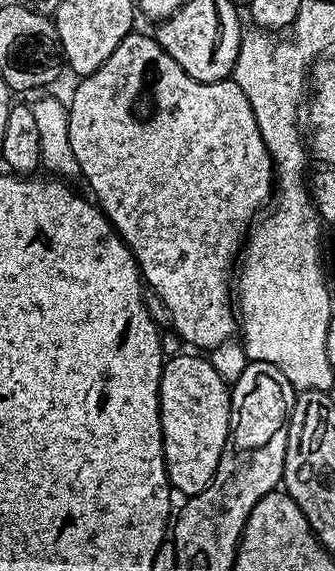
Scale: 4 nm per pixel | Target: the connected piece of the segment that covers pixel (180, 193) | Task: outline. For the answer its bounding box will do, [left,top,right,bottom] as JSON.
[68,33,276,349]

